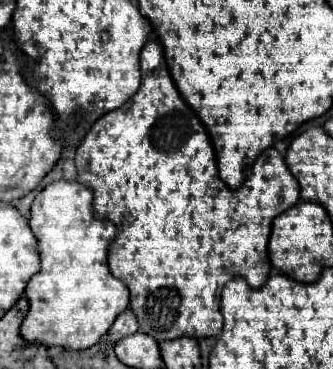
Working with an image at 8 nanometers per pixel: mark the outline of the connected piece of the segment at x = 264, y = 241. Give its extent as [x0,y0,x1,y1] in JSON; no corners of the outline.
[76,40,300,342]

